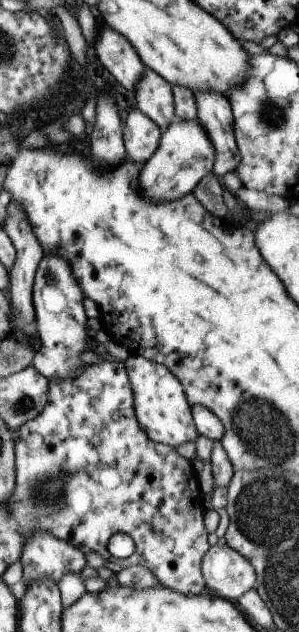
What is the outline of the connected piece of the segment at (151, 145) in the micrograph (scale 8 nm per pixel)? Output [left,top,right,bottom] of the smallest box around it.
[122,109,162,168]

